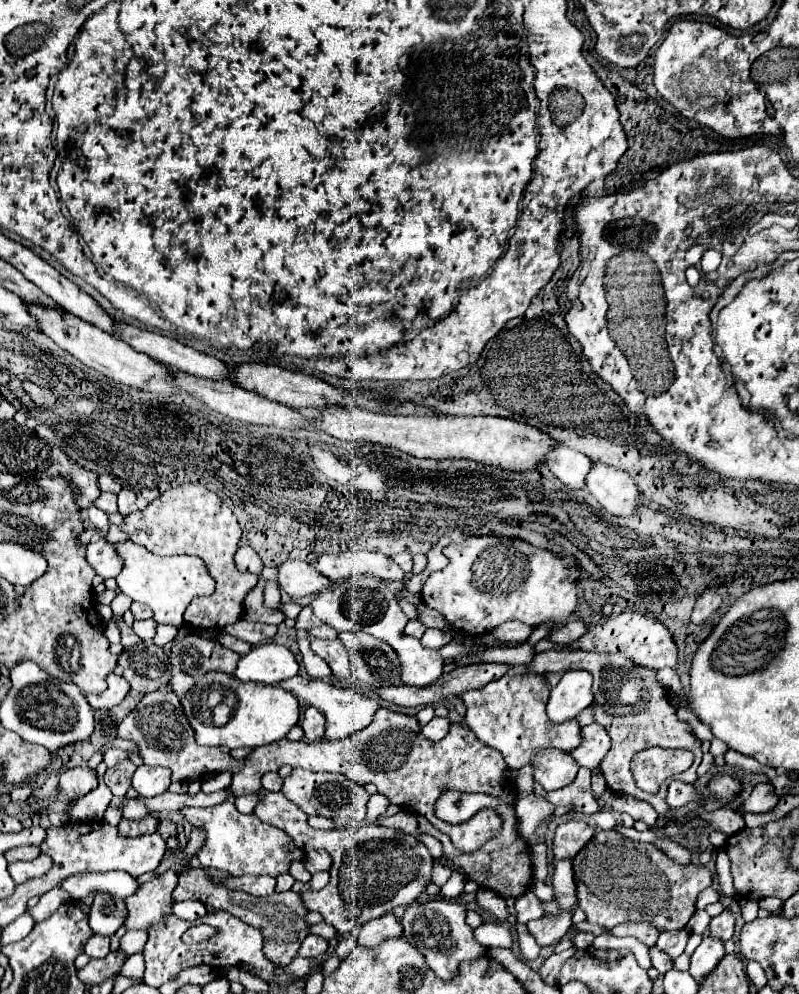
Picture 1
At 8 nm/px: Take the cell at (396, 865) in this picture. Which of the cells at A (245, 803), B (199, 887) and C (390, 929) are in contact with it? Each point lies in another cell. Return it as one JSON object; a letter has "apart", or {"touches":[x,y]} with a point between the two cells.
{"A":{"touches":[258,803]},"B":{"touches":[303,903]},"C":{"touches":[372,918]}}

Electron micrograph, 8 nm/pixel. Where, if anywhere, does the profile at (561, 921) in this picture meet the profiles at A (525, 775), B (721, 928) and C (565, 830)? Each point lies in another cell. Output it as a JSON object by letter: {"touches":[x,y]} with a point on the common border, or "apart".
{"A":"apart","B":"apart","C":"apart"}

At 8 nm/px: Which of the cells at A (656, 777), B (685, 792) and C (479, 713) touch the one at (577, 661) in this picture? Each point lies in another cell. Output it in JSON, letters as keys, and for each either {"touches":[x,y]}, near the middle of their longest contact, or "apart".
{"A":{"touches":[673,775]},"B":{"touches":[666,801]},"C":{"touches":[538,674]}}

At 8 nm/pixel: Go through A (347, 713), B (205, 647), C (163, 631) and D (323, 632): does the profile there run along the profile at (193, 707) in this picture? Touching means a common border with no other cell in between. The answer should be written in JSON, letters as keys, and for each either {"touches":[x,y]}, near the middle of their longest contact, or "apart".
{"A":{"touches":[288,692]},"B":{"touches":[215,671]},"C":"apart","D":"apart"}

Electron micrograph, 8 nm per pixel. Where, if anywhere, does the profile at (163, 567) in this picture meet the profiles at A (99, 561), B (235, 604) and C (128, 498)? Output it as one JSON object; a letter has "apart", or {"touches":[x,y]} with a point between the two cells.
{"A":{"touches":[118,558]},"B":{"touches":[182,554]},"C":"apart"}

